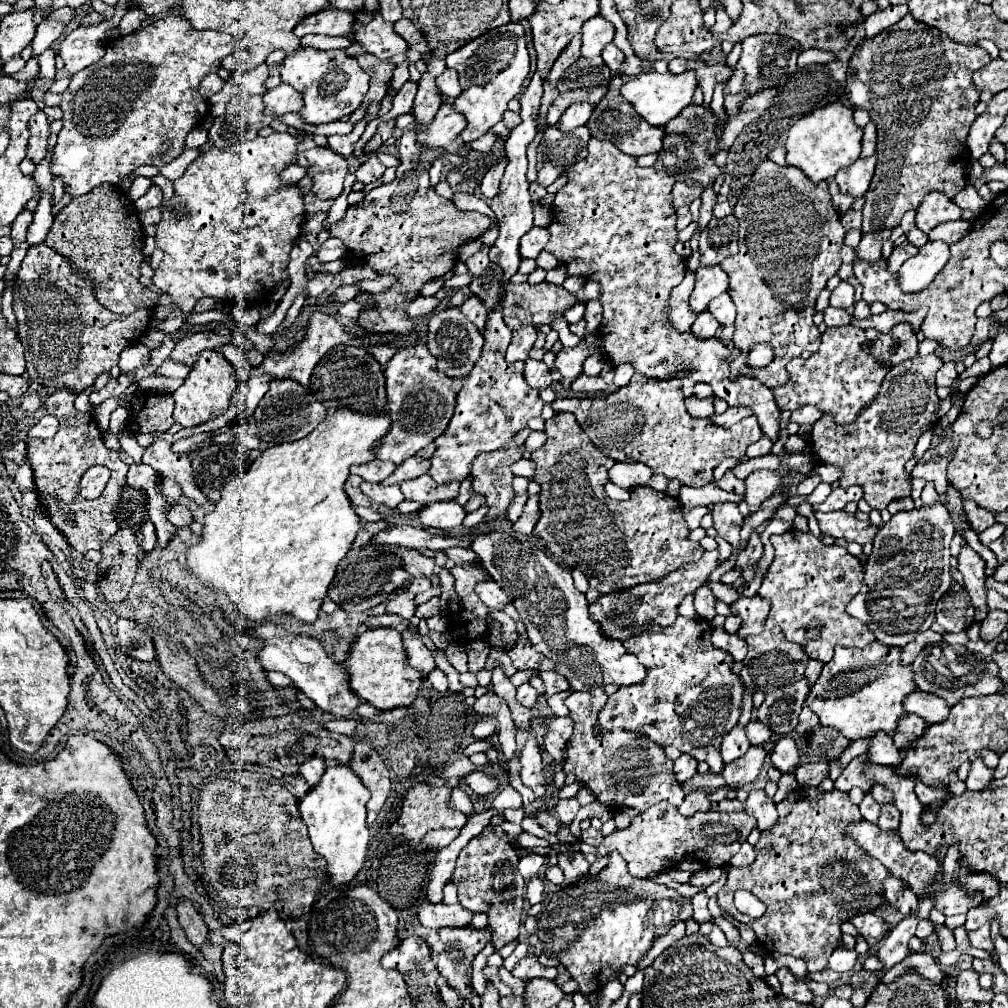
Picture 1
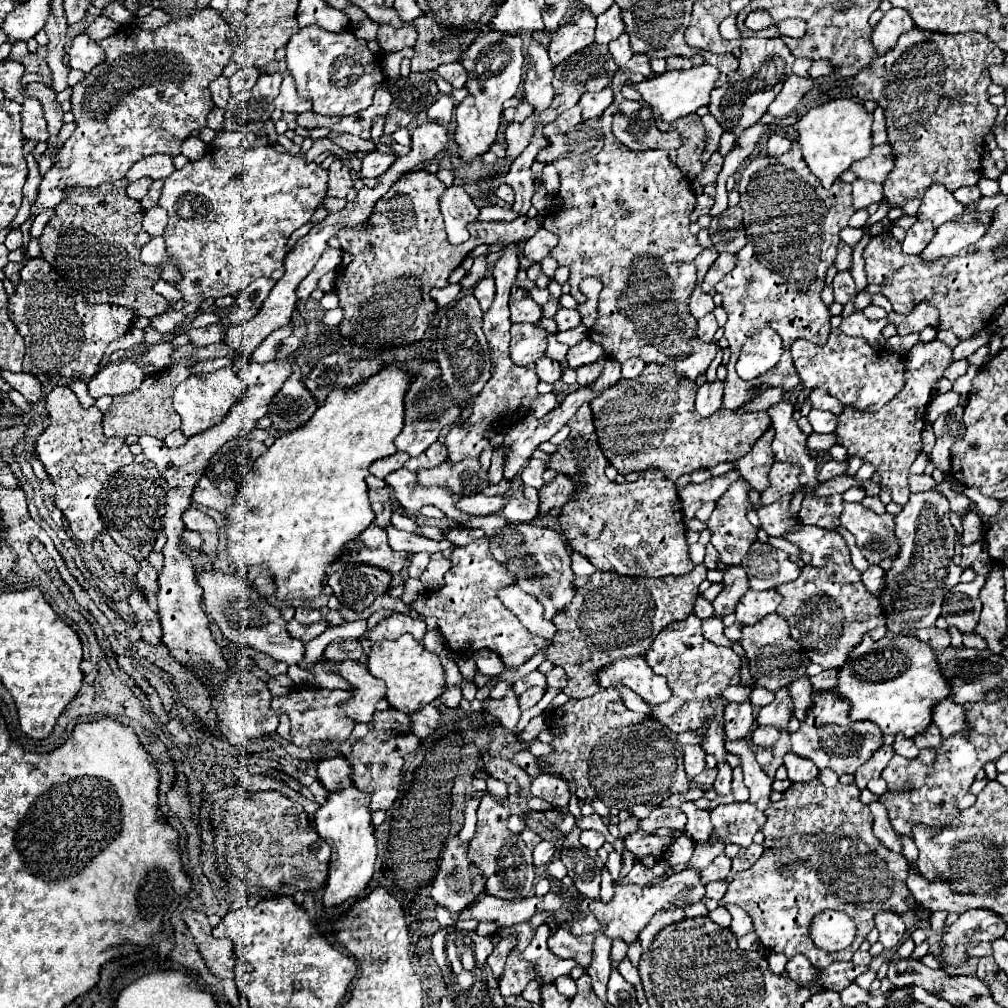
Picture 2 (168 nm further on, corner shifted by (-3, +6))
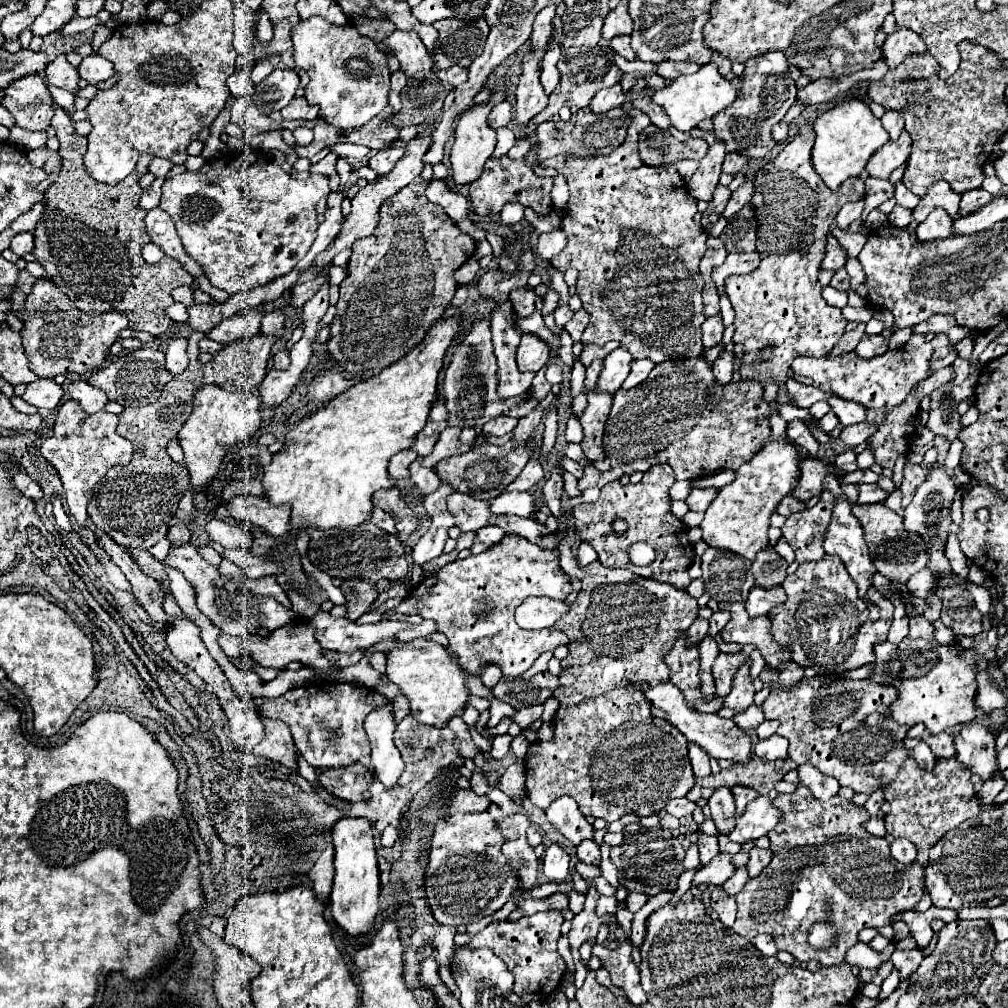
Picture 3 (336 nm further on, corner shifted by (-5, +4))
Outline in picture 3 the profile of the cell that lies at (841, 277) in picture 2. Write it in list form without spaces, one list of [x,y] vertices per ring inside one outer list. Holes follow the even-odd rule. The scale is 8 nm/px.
[[[845,268],[837,270],[835,276],[831,278],[829,286],[833,286],[835,290],[849,290],[849,274],[847,274],[847,270]]]

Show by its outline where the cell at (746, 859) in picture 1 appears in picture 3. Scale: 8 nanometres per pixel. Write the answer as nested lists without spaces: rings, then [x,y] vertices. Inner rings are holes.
[[[753,848],[749,852],[749,862],[747,862],[747,872],[749,872],[749,878],[755,878],[759,876],[767,864],[771,862],[773,858],[773,852],[771,850],[761,850],[761,848]]]

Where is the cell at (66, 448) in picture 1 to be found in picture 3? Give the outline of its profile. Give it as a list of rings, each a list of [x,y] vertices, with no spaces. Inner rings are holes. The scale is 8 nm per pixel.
[[[67,400],[59,406],[53,436],[47,438],[41,446],[41,454],[47,462],[55,466],[55,470],[61,476],[69,512],[79,522],[79,526],[85,526],[89,520],[87,514],[87,502],[91,500],[93,486],[99,482],[103,472],[107,472],[111,466],[129,464],[133,456],[133,444],[117,434],[117,416],[109,414],[105,410],[99,410],[95,414],[83,412],[79,402]]]

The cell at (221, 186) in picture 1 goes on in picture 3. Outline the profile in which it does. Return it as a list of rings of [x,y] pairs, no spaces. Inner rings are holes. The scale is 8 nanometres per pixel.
[[[251,152],[247,156],[239,154],[207,160],[203,170],[185,170],[183,174],[165,180],[159,208],[171,216],[177,234],[183,240],[185,252],[201,264],[211,284],[227,294],[237,294],[241,290],[263,286],[291,272],[291,268],[309,252],[315,240],[315,228],[319,226],[315,204],[329,192],[331,188],[327,176],[311,174],[307,180],[295,180],[267,156]]]

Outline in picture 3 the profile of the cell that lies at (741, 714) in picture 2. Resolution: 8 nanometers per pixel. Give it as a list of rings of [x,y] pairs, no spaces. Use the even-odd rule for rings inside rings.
[[[745,656],[745,662],[741,664],[741,668],[733,674],[733,684],[731,684],[731,692],[725,698],[725,706],[733,708],[735,712],[743,712],[753,704],[753,696],[755,696],[755,688],[751,682],[751,658]]]

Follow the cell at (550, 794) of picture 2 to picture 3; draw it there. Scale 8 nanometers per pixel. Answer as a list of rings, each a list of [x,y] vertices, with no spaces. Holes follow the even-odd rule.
[[[561,796],[561,800],[555,800],[555,804],[545,810],[545,814],[547,820],[575,846],[579,846],[583,840],[593,838],[593,826],[579,812],[579,806],[571,796]]]

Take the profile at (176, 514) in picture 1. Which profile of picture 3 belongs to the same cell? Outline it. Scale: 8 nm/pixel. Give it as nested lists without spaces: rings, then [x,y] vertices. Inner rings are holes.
[[[209,520],[205,526],[211,540],[219,542],[223,548],[239,548],[243,552],[251,552],[253,548],[253,532],[241,526],[231,526],[221,520]]]

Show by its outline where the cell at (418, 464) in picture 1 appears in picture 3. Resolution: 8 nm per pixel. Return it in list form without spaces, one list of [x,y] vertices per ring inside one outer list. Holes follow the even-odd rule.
[[[445,428],[443,434],[439,436],[439,442],[435,444],[435,450],[431,452],[431,456],[425,456],[421,460],[421,464],[427,466],[427,468],[435,468],[437,462],[441,462],[441,460],[445,460],[449,456],[457,456],[457,454],[469,452],[471,446],[463,444],[459,440],[459,434],[461,434],[461,428]]]

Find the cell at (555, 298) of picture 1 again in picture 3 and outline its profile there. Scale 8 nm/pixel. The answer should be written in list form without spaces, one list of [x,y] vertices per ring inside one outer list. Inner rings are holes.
[[[517,288],[509,294],[509,300],[513,304],[513,310],[519,316],[529,316],[535,310],[535,292],[533,288]]]

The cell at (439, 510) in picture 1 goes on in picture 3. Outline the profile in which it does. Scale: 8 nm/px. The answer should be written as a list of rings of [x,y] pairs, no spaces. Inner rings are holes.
[[[503,492],[493,502],[489,502],[491,512],[495,514],[515,514],[529,518],[537,510],[537,498],[531,492]]]

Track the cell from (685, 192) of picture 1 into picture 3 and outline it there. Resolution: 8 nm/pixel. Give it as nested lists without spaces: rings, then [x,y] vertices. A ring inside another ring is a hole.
[[[737,152],[727,154],[727,156],[725,156],[725,162],[723,162],[723,172],[727,172],[727,174],[741,172],[747,162],[749,162],[747,156],[741,156],[741,154],[737,154]]]

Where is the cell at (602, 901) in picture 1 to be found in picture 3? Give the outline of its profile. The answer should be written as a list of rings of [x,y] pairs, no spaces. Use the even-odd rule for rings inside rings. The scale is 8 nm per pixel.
[[[717,854],[717,858],[711,860],[711,864],[701,866],[699,872],[695,874],[695,884],[699,886],[719,886],[725,880],[729,880],[735,872],[733,864],[733,854]]]

